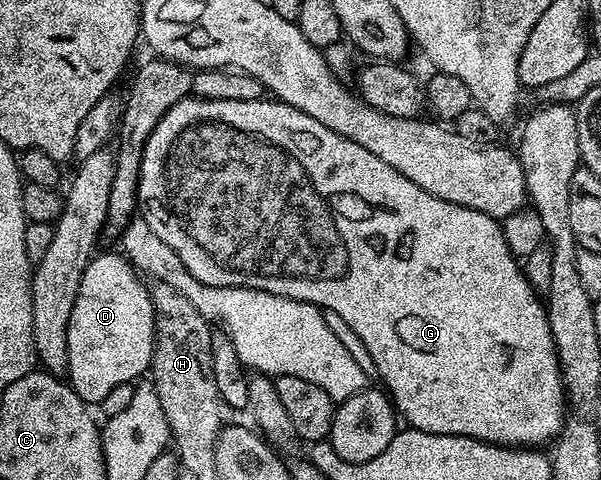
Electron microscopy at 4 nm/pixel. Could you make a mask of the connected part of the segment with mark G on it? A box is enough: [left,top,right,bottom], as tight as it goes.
[138,94,565,449]

